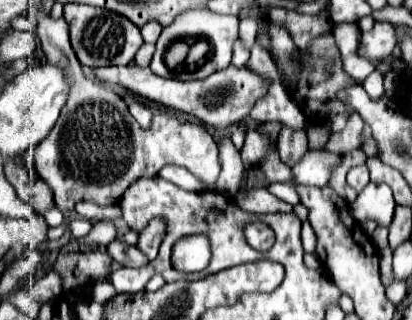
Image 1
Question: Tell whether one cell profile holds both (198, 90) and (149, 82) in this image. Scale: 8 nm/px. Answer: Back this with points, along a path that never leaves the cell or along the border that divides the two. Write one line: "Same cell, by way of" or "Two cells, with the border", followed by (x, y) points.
Same cell, by way of (194, 89)

